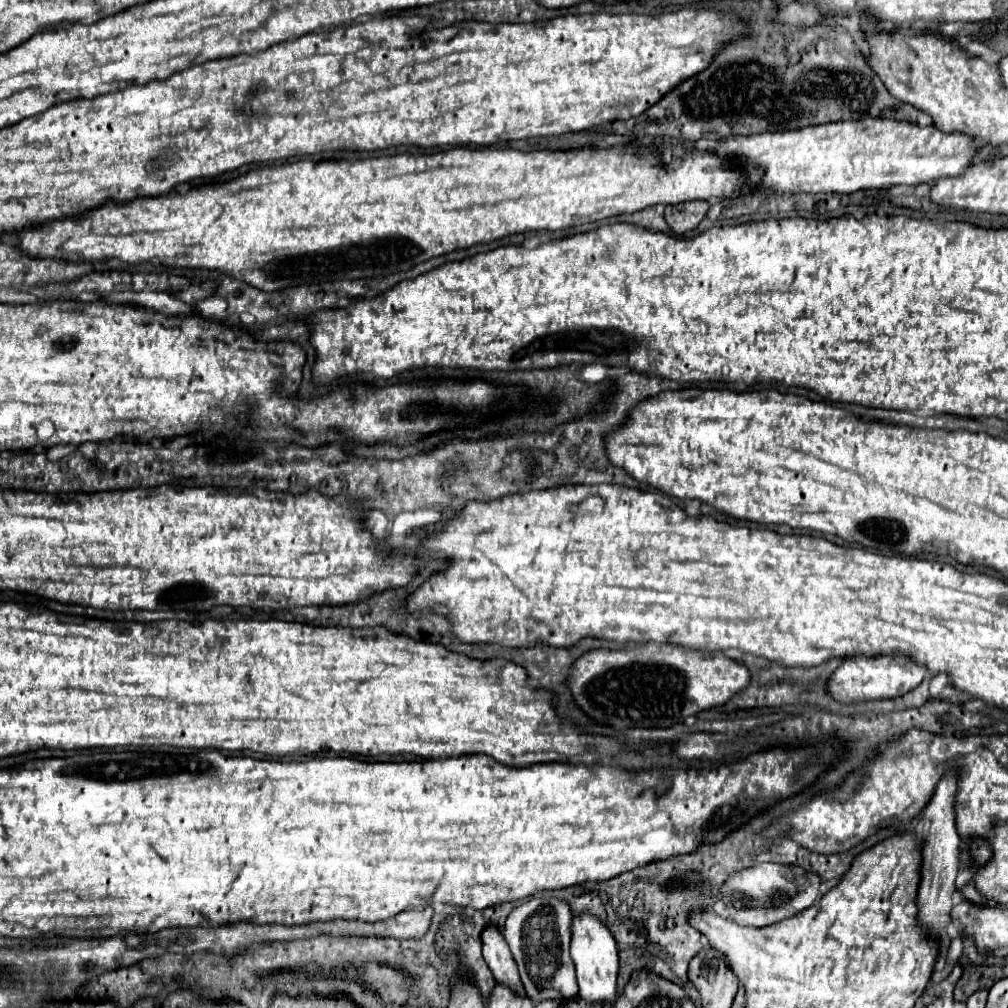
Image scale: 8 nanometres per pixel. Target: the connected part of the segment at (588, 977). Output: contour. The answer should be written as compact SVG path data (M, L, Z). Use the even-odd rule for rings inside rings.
M582 914L572 920L572 944L570 954L576 966L580 998L586 1002L614 1002L616 1000L616 978L618 978L618 946L606 926L600 926L596 918Z

